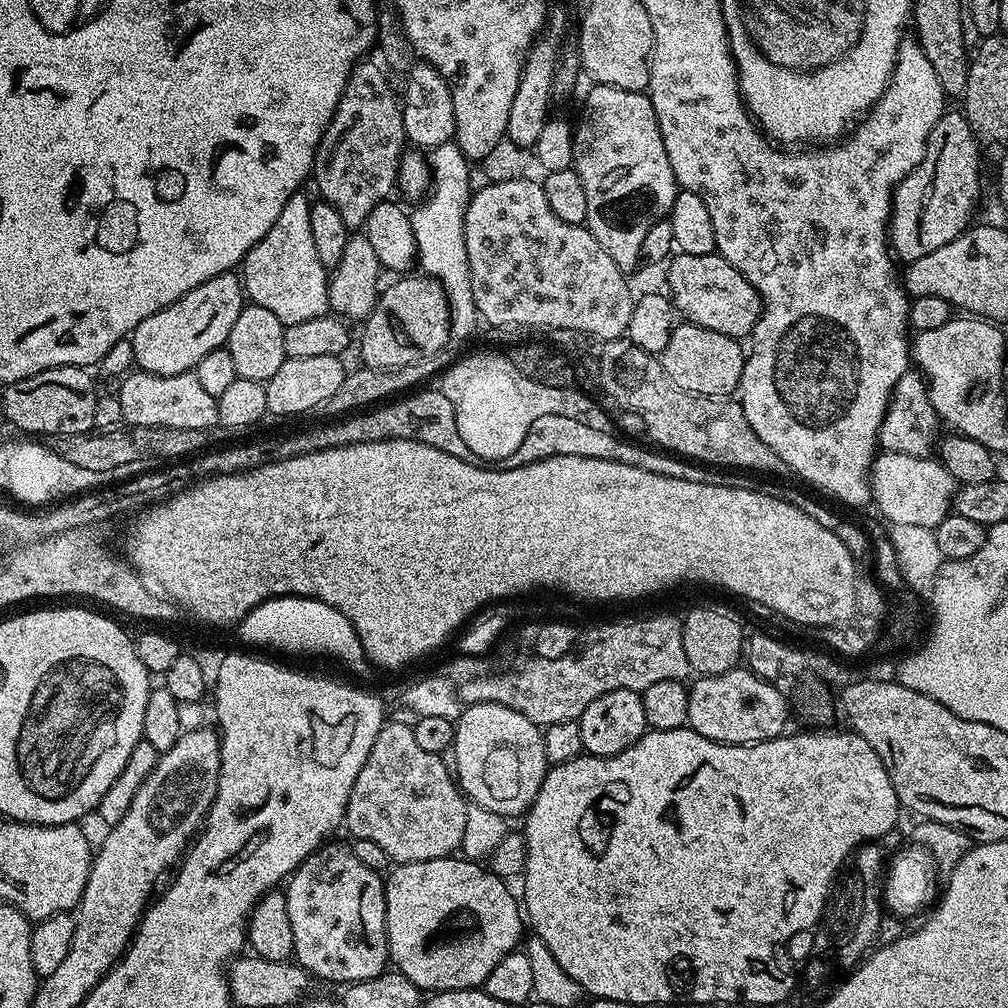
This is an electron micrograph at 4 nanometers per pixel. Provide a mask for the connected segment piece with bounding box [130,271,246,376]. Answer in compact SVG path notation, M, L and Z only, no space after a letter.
M235 271L224 272L202 282L170 306L150 314L150 318L132 331L130 339L134 346L135 367L155 376L193 371L196 364L210 354L210 350L227 345L230 330L238 314L242 314L245 303L244 285Z

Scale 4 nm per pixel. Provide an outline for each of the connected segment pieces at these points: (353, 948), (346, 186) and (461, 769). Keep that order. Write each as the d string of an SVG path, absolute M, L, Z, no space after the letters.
M332 843L317 848L298 865L286 881L284 897L286 914L290 914L290 930L294 930L295 963L313 977L321 976L339 986L347 986L358 980L372 980L389 967L385 881L381 873L370 870L370 866L362 866L347 843Z
M365 58L352 67L350 78L346 82L346 90L342 90L342 98L326 126L316 151L316 160L312 164L312 176L316 180L316 188L320 191L319 199L328 203L342 216L349 230L360 230L370 218L370 210L378 206L393 194L398 184L398 171L401 159L406 152L406 139L403 130L403 110L401 101L392 93L388 85L388 76L372 61Z
M494 702L469 704L460 720L455 721L456 740L451 751L456 752L454 776L458 787L471 803L505 818L523 817L528 811L549 770L544 733L541 725L530 722L526 714L498 706Z

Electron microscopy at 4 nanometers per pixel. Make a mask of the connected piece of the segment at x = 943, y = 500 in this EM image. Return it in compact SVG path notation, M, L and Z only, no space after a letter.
M881 451L872 462L872 500L889 525L905 523L935 529L952 512L958 481L939 459Z

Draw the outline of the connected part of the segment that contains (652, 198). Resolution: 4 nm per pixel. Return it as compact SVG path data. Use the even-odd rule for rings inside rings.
M592 84L588 97L584 100L584 109L580 112L580 121L575 121L572 141L574 154L572 163L582 178L582 190L586 190L586 218L584 224L598 238L598 246L614 258L614 262L625 274L632 274L636 263L642 260L646 234L654 222L665 219L672 211L672 203L678 191L674 170L662 142L662 130L654 114L652 100L644 92L635 92L625 88L615 88L605 84Z

